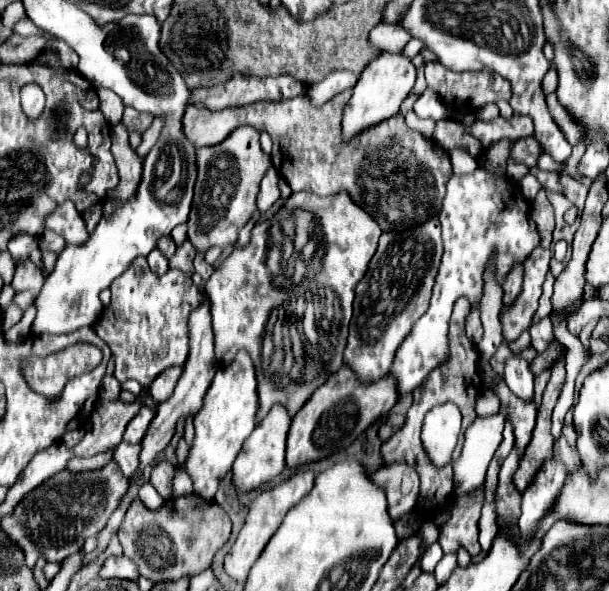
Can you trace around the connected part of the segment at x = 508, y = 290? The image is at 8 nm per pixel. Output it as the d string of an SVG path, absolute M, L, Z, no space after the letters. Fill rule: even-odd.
M519 262L519 266L515 266L515 270L511 270L511 274L507 274L507 282L503 282L503 306L511 304L515 300L515 296L521 290L521 276L523 276L523 262Z

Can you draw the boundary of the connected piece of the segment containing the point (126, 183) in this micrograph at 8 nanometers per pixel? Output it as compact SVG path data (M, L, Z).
M123 124L113 126L111 138L113 138L111 152L119 168L119 184L115 188L115 198L103 202L103 216L111 214L115 206L121 206L123 202L127 202L127 198L135 196L135 188L139 186L139 178L143 174L143 158L139 158L139 154L135 154L135 150L131 148L129 134L123 128Z

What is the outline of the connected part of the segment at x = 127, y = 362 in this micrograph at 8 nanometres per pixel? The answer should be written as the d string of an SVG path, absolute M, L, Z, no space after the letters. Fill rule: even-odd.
M147 258L131 262L131 266L115 278L111 286L111 304L95 324L95 332L115 354L117 380L135 378L147 388L165 368L183 366L189 354L187 318L197 302L201 302L201 290L195 288L189 274L169 270L167 274L157 276L147 266Z

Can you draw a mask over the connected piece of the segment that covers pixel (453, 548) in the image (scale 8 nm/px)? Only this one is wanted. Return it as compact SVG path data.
M483 486L475 488L471 494L463 494L451 510L451 518L440 528L438 542L443 552L457 552L459 546L465 546L471 556L481 552L477 542L477 520L481 506L479 496L483 496Z

